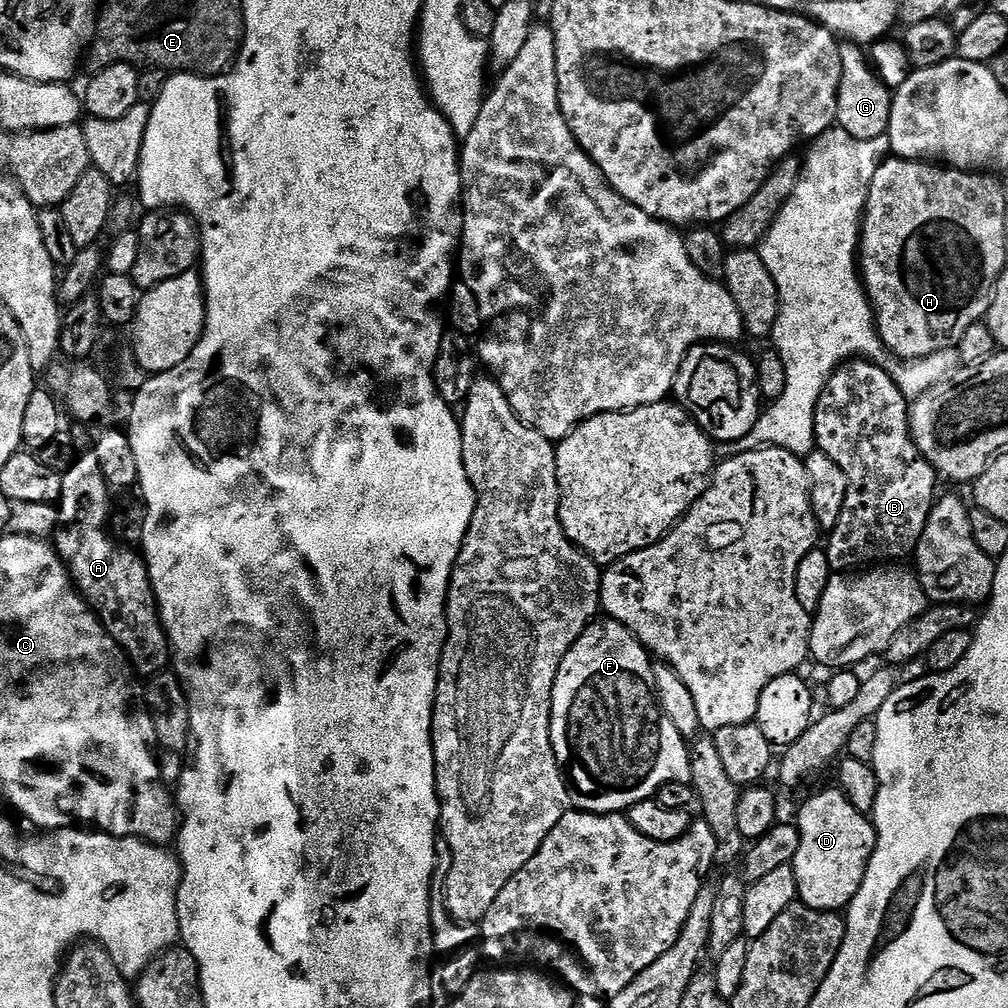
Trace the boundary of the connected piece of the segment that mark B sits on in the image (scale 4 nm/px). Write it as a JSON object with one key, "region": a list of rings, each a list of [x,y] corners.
{"region":[[[863,358],[850,360],[841,364],[836,373],[828,379],[828,384],[822,390],[822,394],[816,403],[814,426],[816,427],[816,443],[819,451],[830,454],[830,458],[834,458],[834,462],[838,462],[838,466],[842,466],[842,470],[846,470],[846,478],[848,479],[846,506],[842,506],[842,518],[838,518],[838,526],[827,537],[828,544],[826,543],[828,561],[833,573],[843,574],[863,569],[865,566],[876,566],[879,565],[876,564],[879,560],[904,560],[907,556],[909,559],[915,553],[918,542],[922,538],[922,530],[926,530],[930,510],[937,499],[936,483],[938,483],[938,477],[936,471],[930,466],[930,462],[926,462],[926,458],[920,453],[918,446],[912,440],[912,417],[908,397],[902,394],[902,390],[894,382],[894,378],[883,366]]]}

